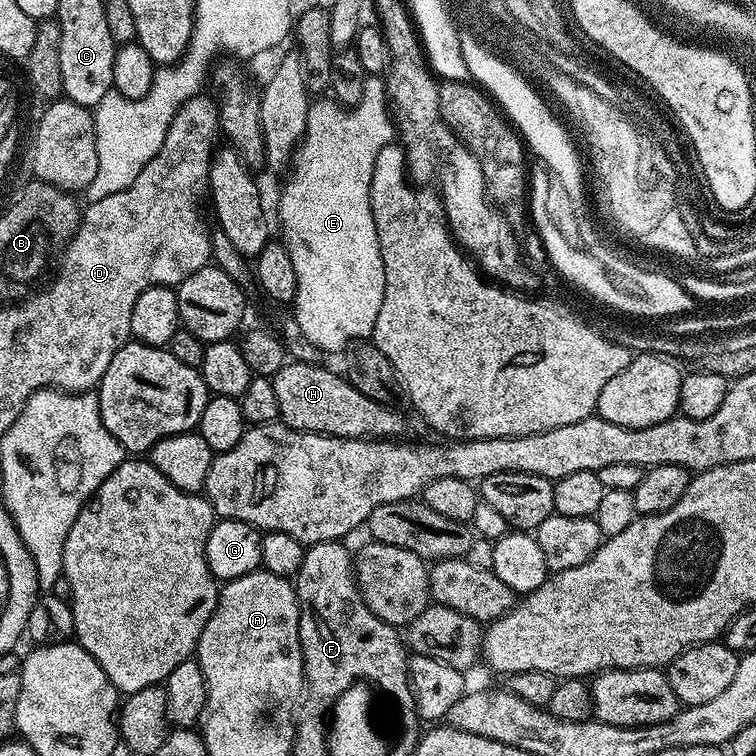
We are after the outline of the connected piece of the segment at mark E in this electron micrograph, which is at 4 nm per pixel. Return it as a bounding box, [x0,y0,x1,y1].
[280,77,394,354]

